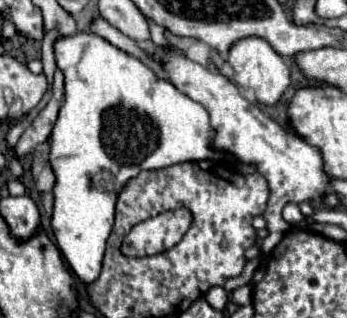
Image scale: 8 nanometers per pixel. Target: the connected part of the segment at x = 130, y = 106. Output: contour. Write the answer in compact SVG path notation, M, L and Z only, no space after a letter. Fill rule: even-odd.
M96 34L64 36L54 42L54 52L58 68L64 72L64 104L50 136L50 164L56 174L52 232L60 252L78 278L82 282L94 282L100 274L104 246L114 226L114 204L120 188L142 170L158 170L180 162L212 160L222 154L210 146L214 132L208 122L208 112L168 80L158 78L138 58L122 52ZM78 158L88 160L80 166Z

